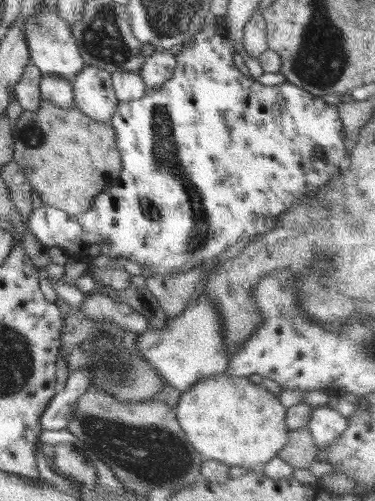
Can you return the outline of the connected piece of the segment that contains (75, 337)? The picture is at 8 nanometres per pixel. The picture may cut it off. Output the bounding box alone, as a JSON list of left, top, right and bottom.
[61,308,165,402]

